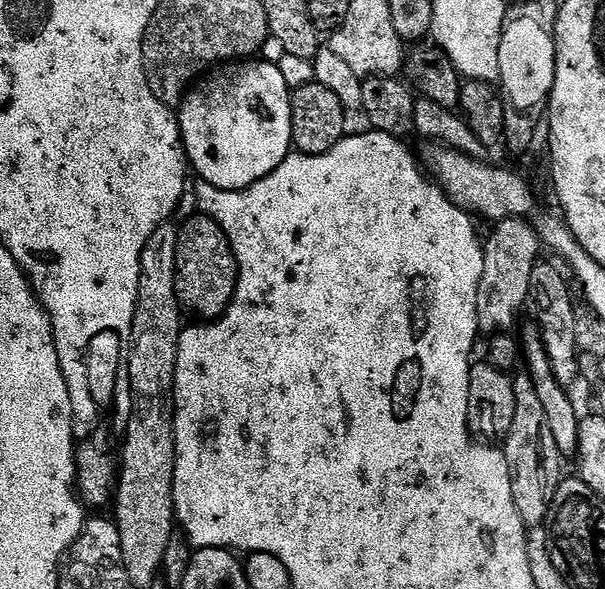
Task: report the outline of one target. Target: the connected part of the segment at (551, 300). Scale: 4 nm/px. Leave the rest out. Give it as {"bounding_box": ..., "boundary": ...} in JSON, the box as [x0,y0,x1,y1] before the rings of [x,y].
{"bounding_box":[526,261,581,389],"boundary":[[[540,261],[533,269],[533,277],[529,277],[529,293],[526,306],[531,307],[534,326],[539,328],[539,335],[547,350],[553,373],[564,389],[570,388],[570,383],[579,375],[579,359],[581,352],[576,340],[576,324],[579,319],[575,303],[571,300],[571,291],[563,280],[563,275],[551,263]]]}

